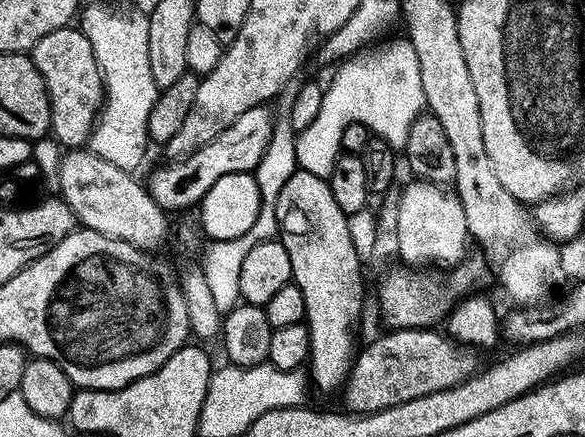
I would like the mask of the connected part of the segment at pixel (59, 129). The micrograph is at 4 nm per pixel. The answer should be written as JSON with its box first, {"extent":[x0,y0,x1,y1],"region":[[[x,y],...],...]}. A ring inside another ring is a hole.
{"extent":[29,27,106,148],"region":[[[78,27],[49,31],[45,39],[41,39],[29,50],[29,56],[41,71],[50,95],[52,134],[64,148],[82,148],[90,140],[106,101],[103,74],[89,39],[85,39],[82,29]]]}

